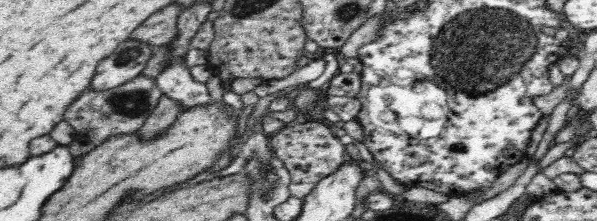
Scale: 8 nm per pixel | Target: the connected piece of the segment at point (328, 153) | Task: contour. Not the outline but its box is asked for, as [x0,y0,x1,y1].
[269,122,344,199]

